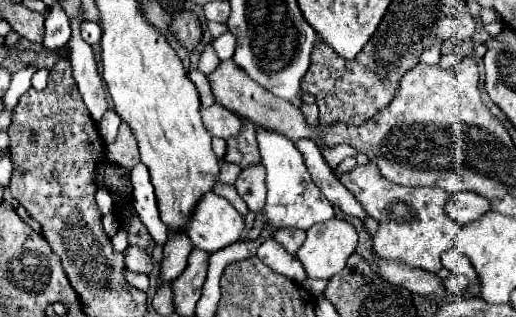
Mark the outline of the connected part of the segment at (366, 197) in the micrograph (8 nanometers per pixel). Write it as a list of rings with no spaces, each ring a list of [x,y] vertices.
[[[373,162],[367,166],[357,166],[353,172],[341,174],[339,180],[345,188],[349,188],[349,192],[353,192],[365,212],[379,222],[379,232],[373,238],[373,248],[379,258],[401,262],[409,268],[421,268],[433,274],[443,268],[441,254],[455,246],[453,232],[459,232],[461,226],[447,216],[445,202],[449,196],[441,188],[407,188],[389,184],[389,180],[381,176],[377,164]]]

